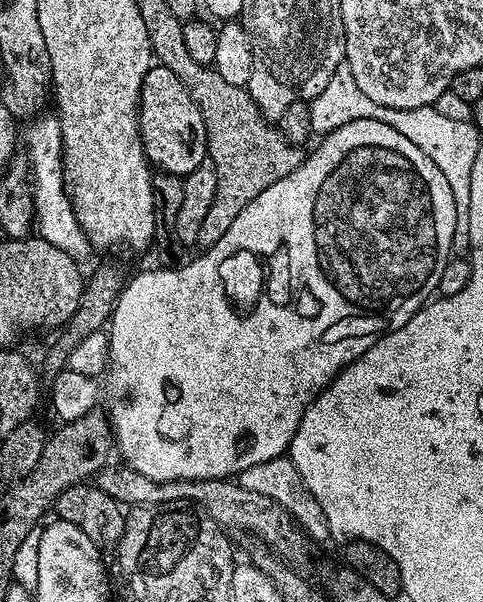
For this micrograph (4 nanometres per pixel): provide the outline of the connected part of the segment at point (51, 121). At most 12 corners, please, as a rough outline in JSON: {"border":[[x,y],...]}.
{"border":[[34,118],[29,150],[35,227],[68,255],[90,254],[65,192],[61,126]]}

